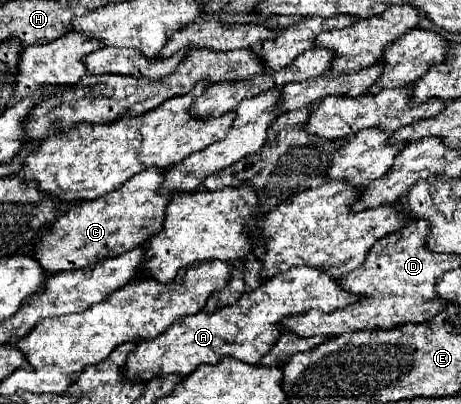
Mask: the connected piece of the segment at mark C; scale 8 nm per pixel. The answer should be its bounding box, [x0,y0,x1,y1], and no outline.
[33,167,171,275]

